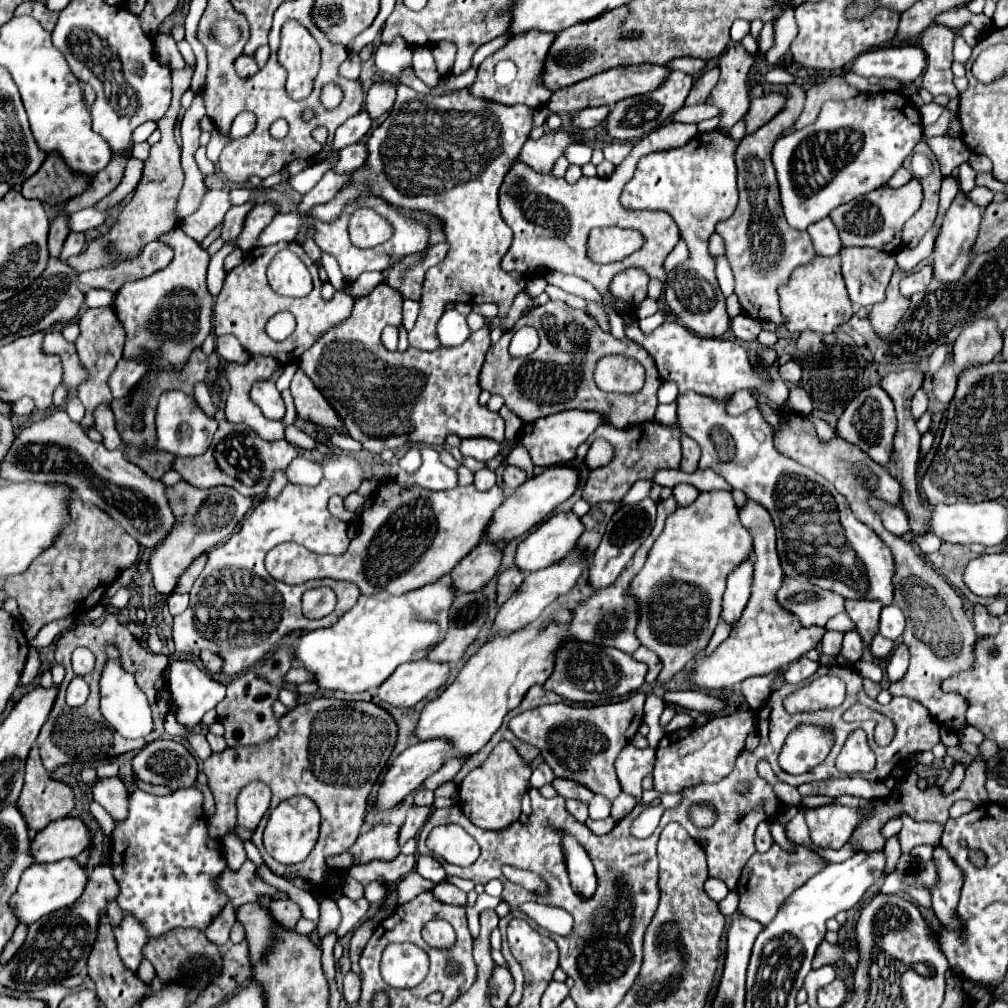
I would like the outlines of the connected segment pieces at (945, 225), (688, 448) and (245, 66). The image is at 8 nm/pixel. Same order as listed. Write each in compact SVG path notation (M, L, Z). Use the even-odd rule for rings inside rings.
M958 193L952 201L952 205L948 207L944 221L940 225L940 231L936 235L934 241L934 253L932 253L932 269L934 269L934 277L942 283L950 283L950 281L960 281L968 263L970 263L970 249L978 237L978 225L982 219L982 209L978 205L974 205L972 201L968 201L966 193Z
M682 435L682 451L684 451L684 457L682 457L682 471L686 473L692 473L698 469L698 459L700 459L700 447L696 441L688 439L686 435Z
M242 55L236 59L236 71L240 77L252 77L256 71L258 71L258 65L256 65L256 59L252 55Z

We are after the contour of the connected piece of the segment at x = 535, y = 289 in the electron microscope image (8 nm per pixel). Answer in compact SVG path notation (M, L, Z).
M534 277L534 279L528 279L528 283L526 283L526 291L528 291L530 299L538 297L538 295L544 291L544 287L546 287L546 285L548 285L548 283L546 283L546 279L544 279L544 277Z

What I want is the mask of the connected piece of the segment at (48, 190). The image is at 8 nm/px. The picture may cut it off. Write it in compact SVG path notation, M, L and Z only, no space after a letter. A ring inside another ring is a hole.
M52 153L46 157L38 173L22 185L22 195L28 199L40 199L50 207L58 207L80 195L90 185L92 177L94 175L82 179L72 177L72 169L64 165L64 159L58 153Z

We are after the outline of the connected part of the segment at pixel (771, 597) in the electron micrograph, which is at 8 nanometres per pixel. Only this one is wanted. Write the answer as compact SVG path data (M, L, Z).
M748 501L740 509L740 521L750 531L754 541L752 597L740 621L734 625L730 637L724 639L710 655L694 663L688 679L702 689L726 689L742 683L748 677L768 675L772 671L786 669L790 663L798 661L806 651L814 649L826 631L824 627L796 627L796 615L786 613L786 609L780 609L780 603L776 601L776 593L780 589L784 573L776 553L776 533L770 513L762 505Z

